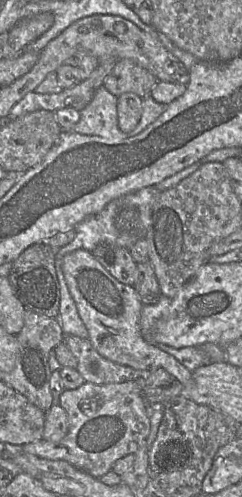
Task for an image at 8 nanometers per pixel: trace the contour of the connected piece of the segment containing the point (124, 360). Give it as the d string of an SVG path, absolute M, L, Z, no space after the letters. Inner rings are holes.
M84 249L66 254L61 261L61 266L79 316L89 333L89 340L102 357L141 372L164 369L180 385L190 381L192 377L190 370L142 336L140 315L144 305L133 286L119 282L90 251Z

